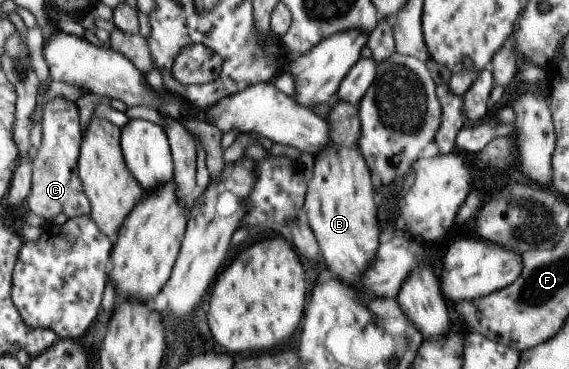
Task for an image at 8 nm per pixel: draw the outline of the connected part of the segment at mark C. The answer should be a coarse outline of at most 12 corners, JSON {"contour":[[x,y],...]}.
{"contour":[[43,106],[28,210],[49,220],[88,215],[77,175],[78,111]]}

